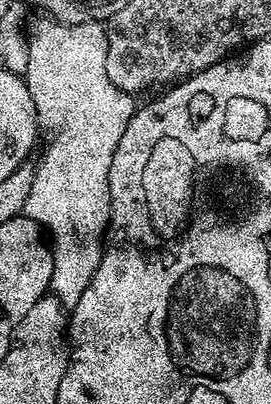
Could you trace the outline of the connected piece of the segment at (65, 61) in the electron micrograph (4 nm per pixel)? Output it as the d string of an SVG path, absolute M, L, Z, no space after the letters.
M41 18L30 28L28 33L28 68L24 75L26 85L28 86L28 94L32 94L32 102L38 113L44 114L54 123L54 141L46 148L46 153L42 156L42 162L38 162L34 171L34 181L32 182L32 190L28 193L28 202L24 202L24 215L28 218L38 221L43 229L48 233L48 239L54 249L54 269L52 270L52 278L50 279L49 291L57 296L58 303L67 310L72 310L76 306L76 302L80 302L80 294L84 294L84 290L88 290L88 282L92 282L92 274L96 274L96 270L102 261L102 249L104 247L104 237L108 232L110 222L110 191L108 190L108 170L112 166L112 154L116 154L120 138L124 134L124 130L128 126L128 122L133 118L136 111L135 97L129 92L125 92L123 88L117 88L112 82L112 78L108 78L108 70L106 69L106 51L108 50L108 38L106 37L105 23L93 20L92 22L84 22L83 24L65 24L53 18Z

